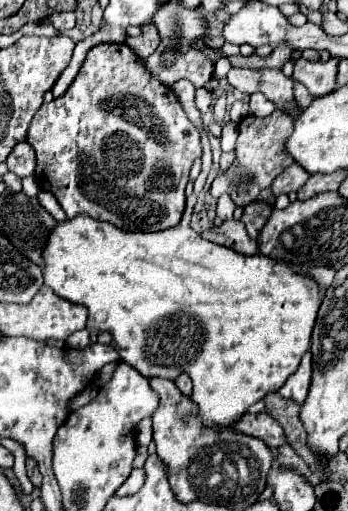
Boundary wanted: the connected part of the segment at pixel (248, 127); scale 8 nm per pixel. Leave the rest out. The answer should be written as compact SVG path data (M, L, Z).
M274 111L267 117L244 117L238 125L238 143L236 143L236 159L232 163L232 167L218 175L212 185L210 185L210 193L214 199L218 199L220 195L228 193L232 197L232 201L238 207L246 207L250 201L254 203L260 195L262 189L270 187L272 181L276 179L278 173L282 173L286 167L290 167L294 163L294 159L290 155L284 153L284 141L288 139L288 135L294 130L293 119L284 115L282 111Z

